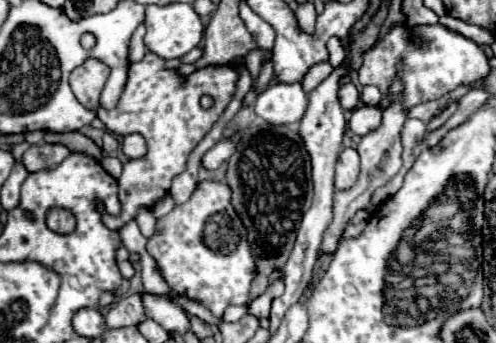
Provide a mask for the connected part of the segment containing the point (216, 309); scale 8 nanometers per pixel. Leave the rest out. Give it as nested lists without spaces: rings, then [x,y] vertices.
[[[201,181],[189,201],[175,205],[171,213],[157,219],[155,233],[147,241],[147,251],[157,261],[167,285],[181,297],[207,307],[219,321],[229,305],[249,301],[249,285],[255,277],[247,231],[229,199],[231,189],[227,183]]]

